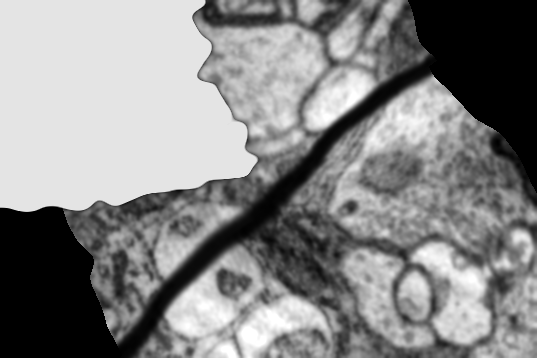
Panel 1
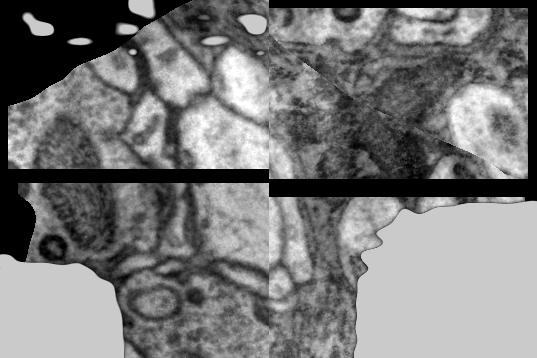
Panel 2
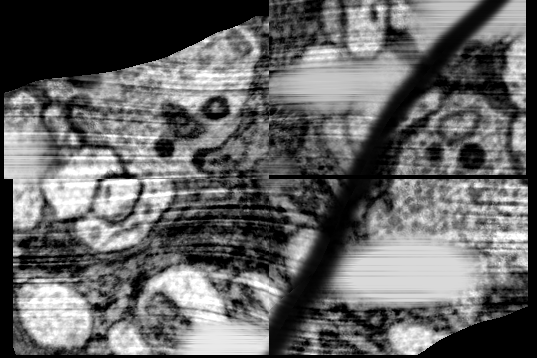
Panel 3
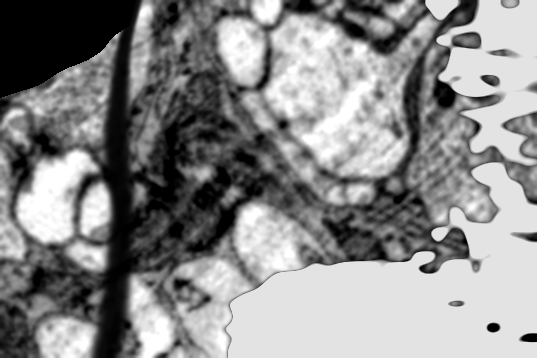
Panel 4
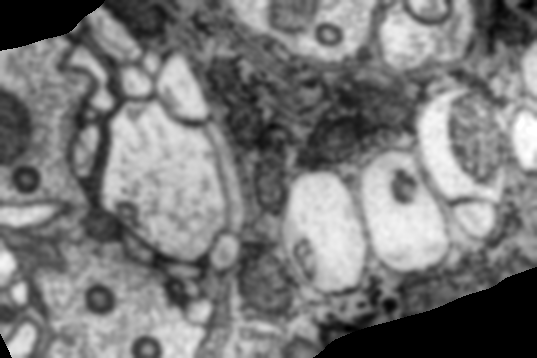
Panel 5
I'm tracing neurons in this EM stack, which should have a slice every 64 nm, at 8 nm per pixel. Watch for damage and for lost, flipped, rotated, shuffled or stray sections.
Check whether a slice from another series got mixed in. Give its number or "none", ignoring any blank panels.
none

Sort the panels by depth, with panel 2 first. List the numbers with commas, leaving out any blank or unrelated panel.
2, 3, 4, 1, 5

